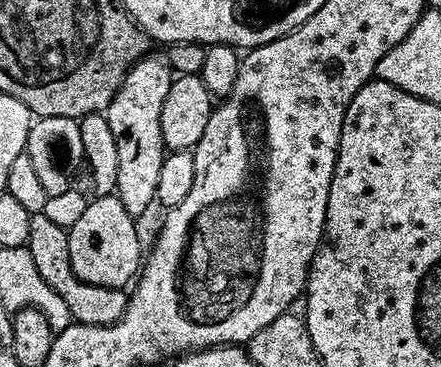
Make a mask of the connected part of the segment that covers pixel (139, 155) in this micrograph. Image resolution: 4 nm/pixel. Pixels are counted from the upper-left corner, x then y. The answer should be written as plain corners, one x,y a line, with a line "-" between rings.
153,56
142,57
129,68
129,74
123,79
119,91
103,111
115,134
115,148
119,150
119,179
115,195
123,207
134,215
147,212
149,204
152,206
156,202
159,170
163,168
167,152
163,143
161,116
163,99
167,99
167,91
171,91
175,73
166,58
164,61
161,57

